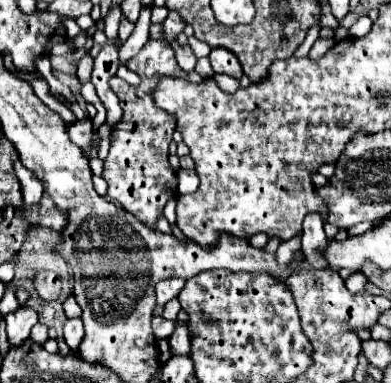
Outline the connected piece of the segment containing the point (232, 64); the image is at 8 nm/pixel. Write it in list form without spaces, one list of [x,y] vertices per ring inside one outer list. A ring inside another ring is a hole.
[[[217,47],[217,49],[211,51],[209,59],[211,59],[213,73],[225,73],[225,75],[231,75],[235,79],[241,79],[243,77],[243,69],[241,69],[237,57],[231,51]]]

